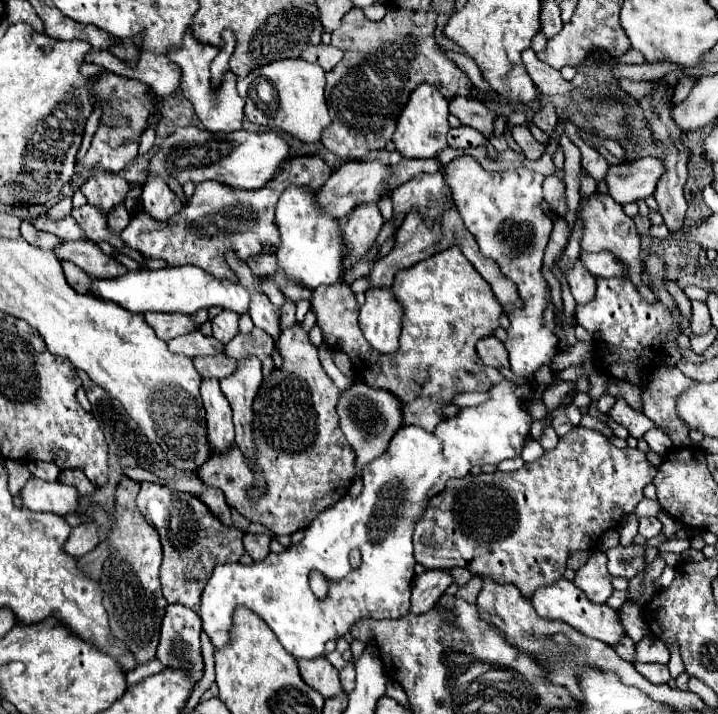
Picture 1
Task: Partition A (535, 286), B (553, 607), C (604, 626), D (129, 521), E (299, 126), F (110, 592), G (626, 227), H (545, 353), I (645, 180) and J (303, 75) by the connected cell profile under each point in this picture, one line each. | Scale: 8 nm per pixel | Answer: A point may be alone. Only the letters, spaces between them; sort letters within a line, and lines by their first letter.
A H
B C
D F
E J
G
I

